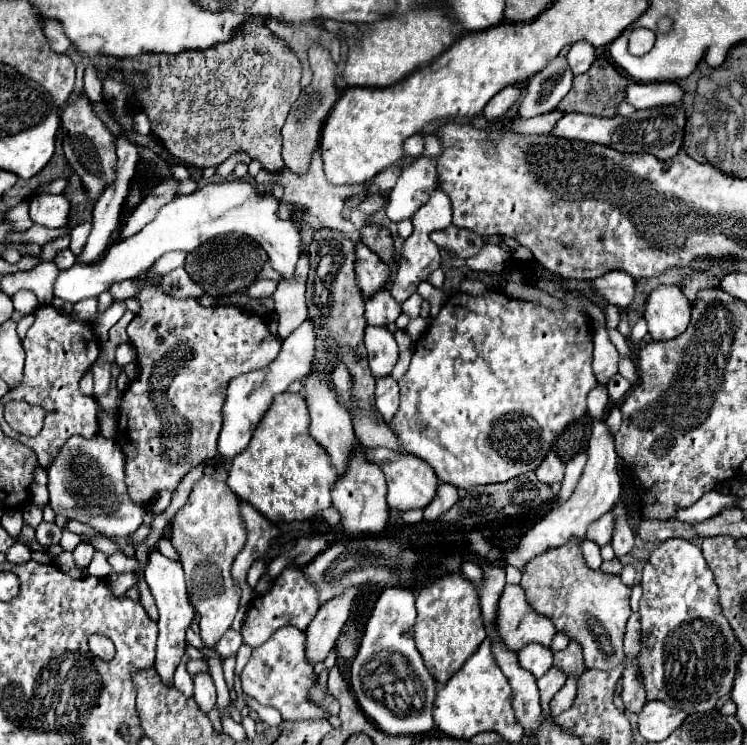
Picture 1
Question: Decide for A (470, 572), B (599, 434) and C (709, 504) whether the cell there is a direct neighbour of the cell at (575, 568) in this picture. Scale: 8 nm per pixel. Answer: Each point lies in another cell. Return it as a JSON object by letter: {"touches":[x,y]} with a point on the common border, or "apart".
{"A":"apart","B":{"touches":[551,548]},"C":"apart"}

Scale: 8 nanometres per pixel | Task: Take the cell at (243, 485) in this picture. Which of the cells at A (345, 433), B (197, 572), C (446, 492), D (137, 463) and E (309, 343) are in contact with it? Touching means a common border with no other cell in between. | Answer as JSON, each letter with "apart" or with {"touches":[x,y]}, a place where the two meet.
{"A":{"touches":[314,439]},"B":{"touches":[228,483]},"C":"apart","D":"apart","E":{"touches":[258,425]}}

